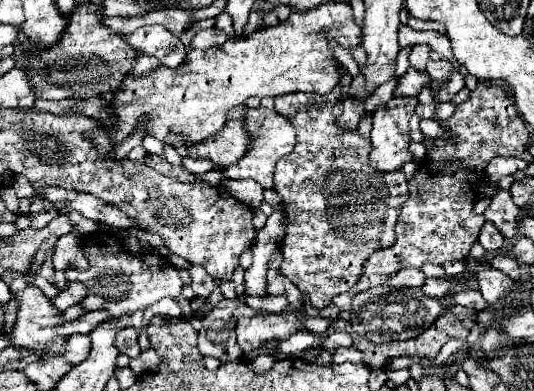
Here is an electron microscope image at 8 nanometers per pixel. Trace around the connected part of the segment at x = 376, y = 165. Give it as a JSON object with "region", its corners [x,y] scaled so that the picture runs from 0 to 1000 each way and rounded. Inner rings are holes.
{"region":[[[736,248],[721,269],[710,269],[699,284],[699,330],[695,330],[695,391],[691,417],[706,437],[743,437],[755,427],[755,417],[773,412],[773,391],[766,386],[770,350],[766,350],[766,304],[777,289],[781,248]]]}

